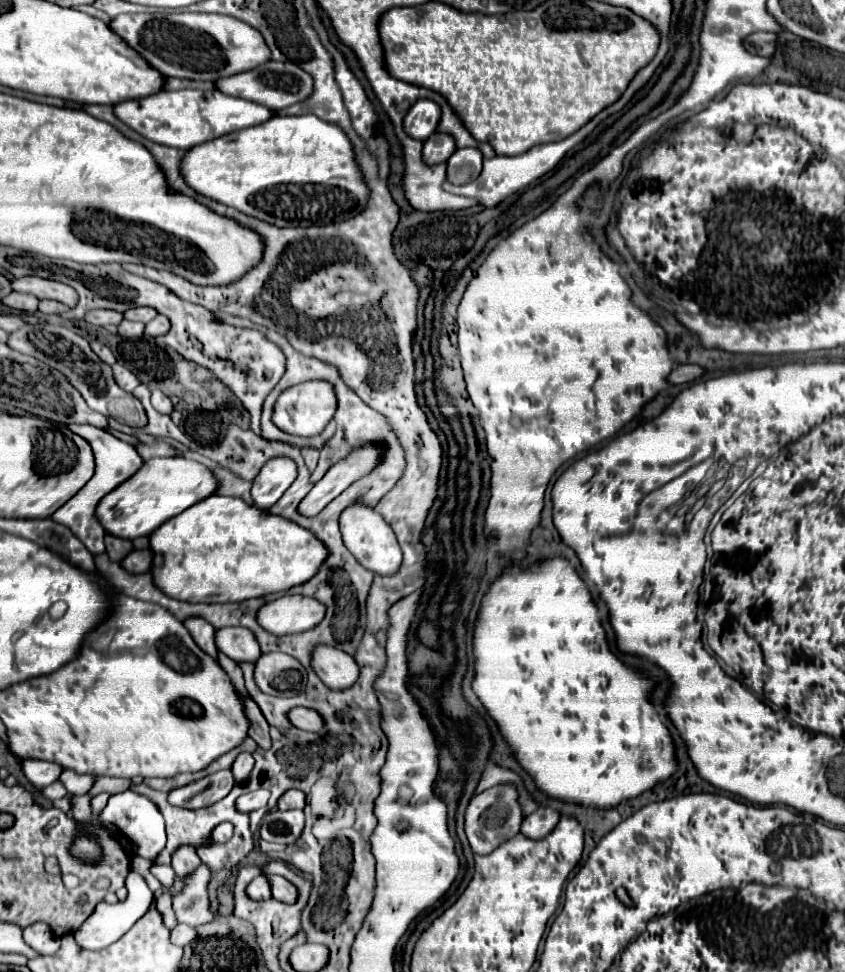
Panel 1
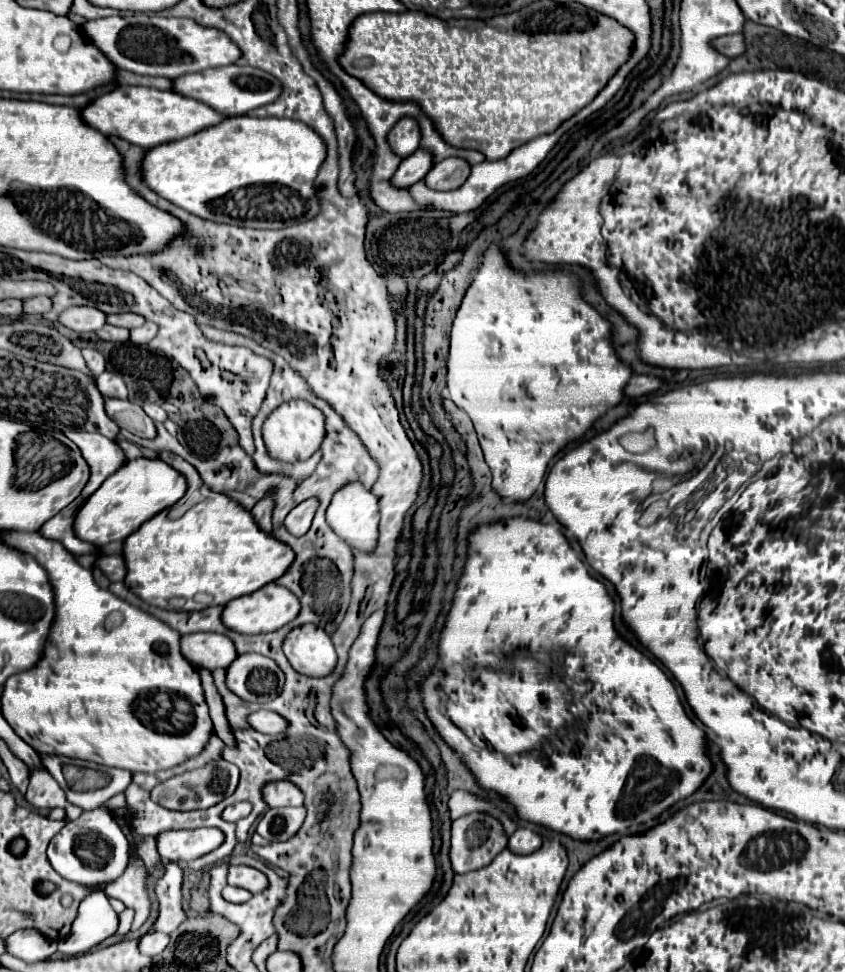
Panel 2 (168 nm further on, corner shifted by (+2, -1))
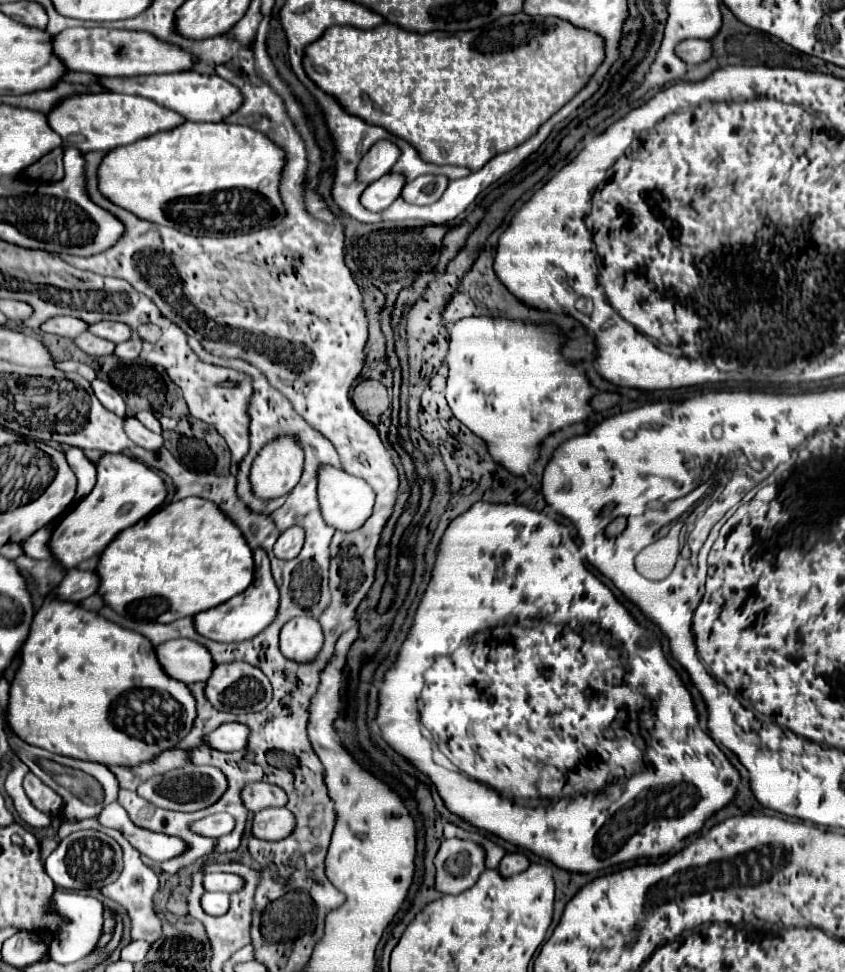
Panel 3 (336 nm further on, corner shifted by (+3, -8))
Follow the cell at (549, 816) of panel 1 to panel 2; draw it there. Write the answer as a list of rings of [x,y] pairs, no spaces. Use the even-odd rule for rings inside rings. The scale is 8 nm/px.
[[[518,828],[508,840],[508,848],[516,854],[530,854],[540,846],[542,846],[542,836],[530,828]]]

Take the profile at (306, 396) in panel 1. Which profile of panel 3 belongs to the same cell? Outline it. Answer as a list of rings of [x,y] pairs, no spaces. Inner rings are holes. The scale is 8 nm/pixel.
[[[281,437],[261,449],[249,471],[249,483],[255,497],[263,501],[287,495],[301,477],[303,449],[293,437]]]

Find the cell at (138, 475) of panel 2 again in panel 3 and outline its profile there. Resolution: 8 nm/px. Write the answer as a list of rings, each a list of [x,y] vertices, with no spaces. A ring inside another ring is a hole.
[[[103,453],[97,465],[97,483],[53,529],[49,549],[63,569],[73,569],[81,561],[99,555],[109,541],[139,519],[151,515],[165,503],[167,491],[161,477],[147,465],[127,457],[125,453]]]

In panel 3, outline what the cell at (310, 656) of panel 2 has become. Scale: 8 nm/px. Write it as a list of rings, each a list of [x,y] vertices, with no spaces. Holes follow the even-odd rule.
[[[295,617],[281,627],[281,651],[293,661],[311,661],[323,645],[323,631],[313,617]]]

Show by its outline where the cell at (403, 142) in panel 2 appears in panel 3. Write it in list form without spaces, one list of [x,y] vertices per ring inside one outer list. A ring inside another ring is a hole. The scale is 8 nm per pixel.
[[[379,141],[375,143],[363,157],[363,161],[357,167],[357,181],[361,183],[373,183],[395,165],[399,157],[399,149],[391,141]]]

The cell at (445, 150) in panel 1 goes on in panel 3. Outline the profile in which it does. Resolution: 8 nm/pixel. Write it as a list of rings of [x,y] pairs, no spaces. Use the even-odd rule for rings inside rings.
[[[385,175],[363,191],[361,205],[373,213],[381,213],[399,197],[403,185],[405,179],[401,175]]]

